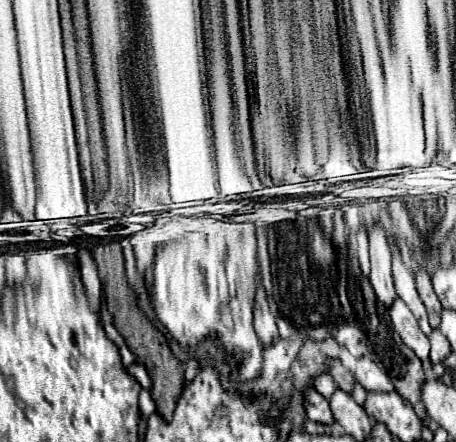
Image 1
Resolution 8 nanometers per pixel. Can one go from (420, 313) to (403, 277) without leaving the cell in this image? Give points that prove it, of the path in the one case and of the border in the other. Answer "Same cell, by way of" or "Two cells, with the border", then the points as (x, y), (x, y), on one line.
Same cell, by way of (409, 295)

